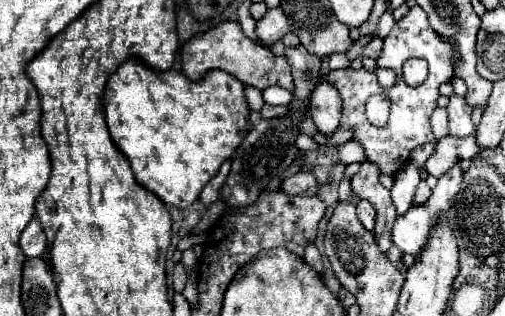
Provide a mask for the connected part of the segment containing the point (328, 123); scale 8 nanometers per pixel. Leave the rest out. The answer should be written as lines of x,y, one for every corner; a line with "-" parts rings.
320,80
310,94
310,116
320,132
332,136
342,118
342,98
328,80

